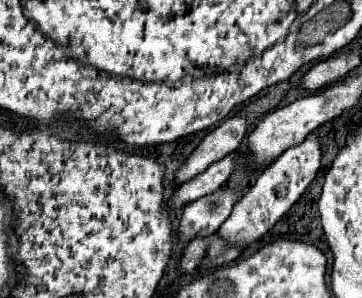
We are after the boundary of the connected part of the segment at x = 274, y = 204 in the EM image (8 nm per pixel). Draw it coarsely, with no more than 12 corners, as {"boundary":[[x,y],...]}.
{"boundary":[[317,133],[257,175],[219,235],[245,247],[303,195],[321,167]]}

